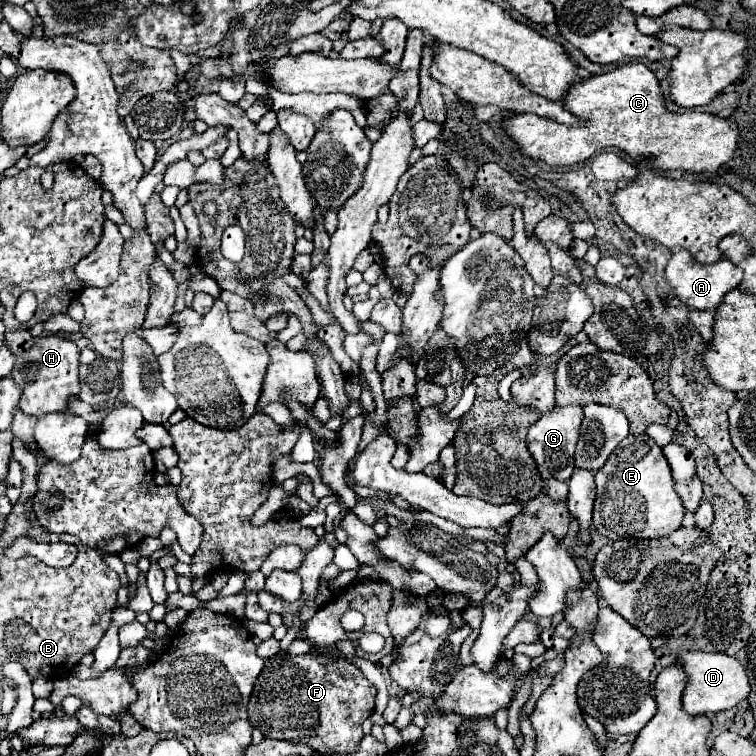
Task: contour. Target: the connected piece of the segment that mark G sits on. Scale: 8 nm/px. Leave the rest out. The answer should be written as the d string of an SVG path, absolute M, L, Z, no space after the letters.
M556 406L554 410L542 414L542 418L530 426L528 430L528 450L538 462L538 470L542 478L556 476L558 480L568 480L574 472L574 446L580 436L580 422L584 412L580 406Z

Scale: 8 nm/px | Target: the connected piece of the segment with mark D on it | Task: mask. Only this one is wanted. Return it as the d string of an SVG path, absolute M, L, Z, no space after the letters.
M682 652L678 658L680 666L688 674L688 682L682 696L682 706L688 714L716 714L722 710L734 708L742 698L748 698L750 694L750 680L744 672L742 664L734 660L732 656L726 656L722 652L706 654L706 652Z

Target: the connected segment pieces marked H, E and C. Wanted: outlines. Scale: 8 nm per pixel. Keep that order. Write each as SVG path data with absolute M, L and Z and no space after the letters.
M58 334L40 336L36 340L36 344L30 348L24 364L14 366L14 370L12 370L12 378L18 382L18 386L22 386L22 396L20 396L18 408L36 418L46 416L50 412L66 410L68 396L76 396L80 390L78 358L80 358L80 350L78 350L76 342L62 338Z
M628 434L596 472L596 500L592 526L610 540L656 538L682 526L684 506L674 490L670 466L662 450L646 434Z
M624 64L608 74L574 84L564 98L564 106L578 118L588 120L588 124L576 128L532 114L512 114L504 122L504 128L526 156L546 160L550 166L584 162L606 148L618 148L632 158L650 156L660 170L716 172L736 152L736 122L706 112L674 114L666 110L660 80L644 64Z

